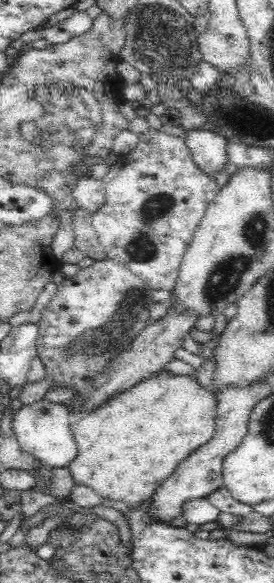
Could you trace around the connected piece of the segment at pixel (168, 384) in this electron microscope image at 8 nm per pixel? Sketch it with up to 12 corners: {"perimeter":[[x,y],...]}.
{"perimeter":[[161,370],[72,425],[67,467],[139,505],[216,432],[215,395]]}

